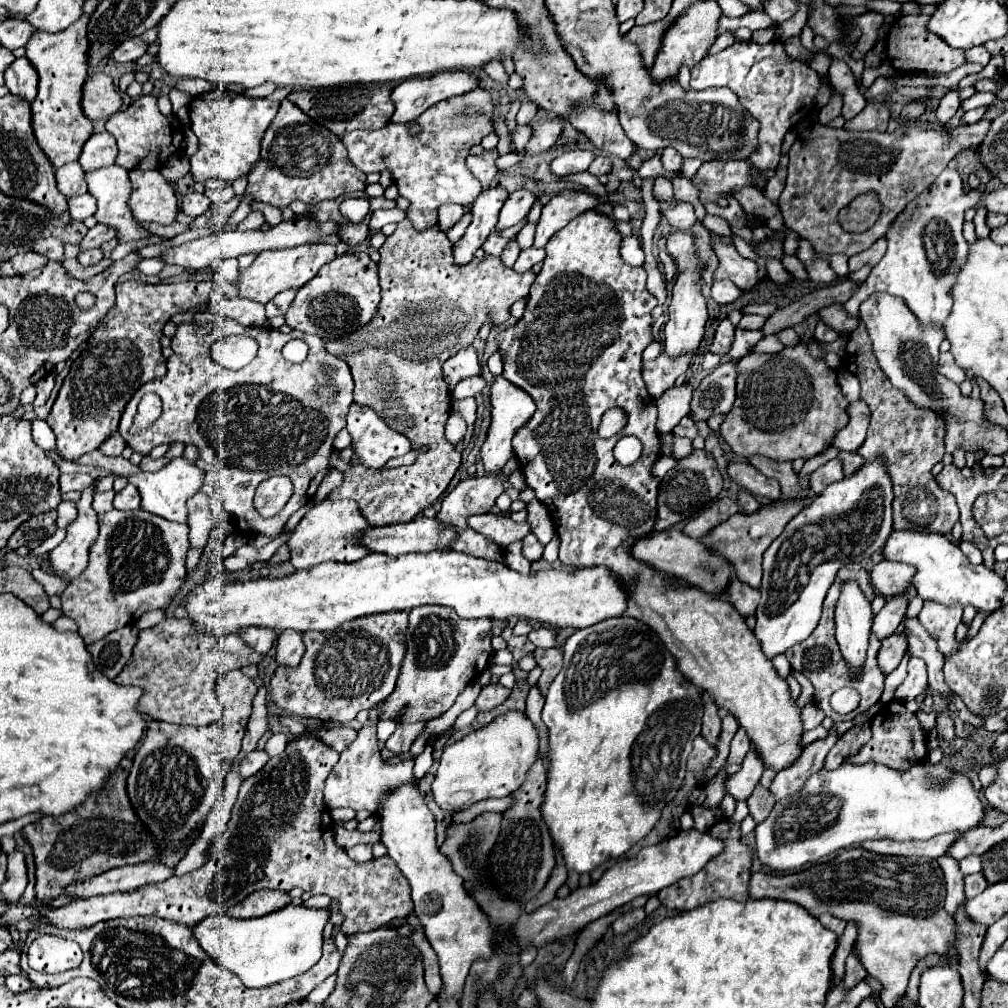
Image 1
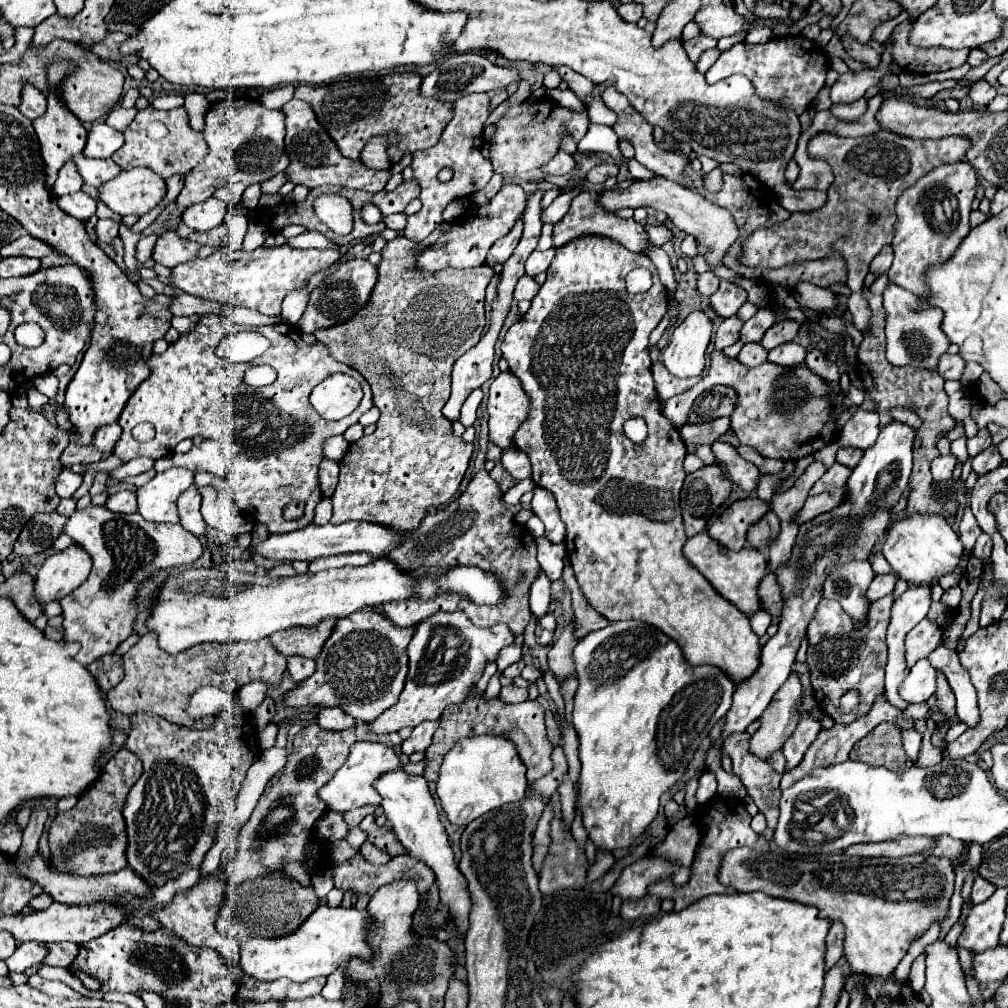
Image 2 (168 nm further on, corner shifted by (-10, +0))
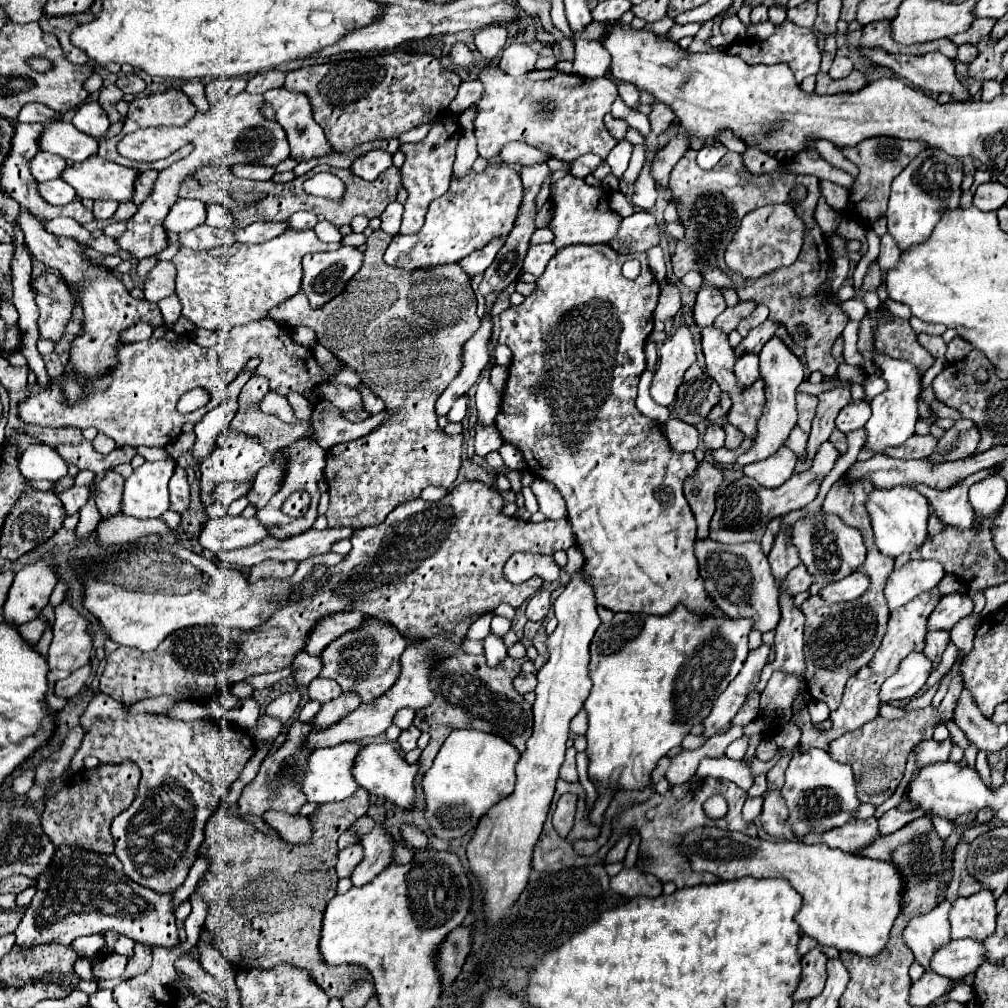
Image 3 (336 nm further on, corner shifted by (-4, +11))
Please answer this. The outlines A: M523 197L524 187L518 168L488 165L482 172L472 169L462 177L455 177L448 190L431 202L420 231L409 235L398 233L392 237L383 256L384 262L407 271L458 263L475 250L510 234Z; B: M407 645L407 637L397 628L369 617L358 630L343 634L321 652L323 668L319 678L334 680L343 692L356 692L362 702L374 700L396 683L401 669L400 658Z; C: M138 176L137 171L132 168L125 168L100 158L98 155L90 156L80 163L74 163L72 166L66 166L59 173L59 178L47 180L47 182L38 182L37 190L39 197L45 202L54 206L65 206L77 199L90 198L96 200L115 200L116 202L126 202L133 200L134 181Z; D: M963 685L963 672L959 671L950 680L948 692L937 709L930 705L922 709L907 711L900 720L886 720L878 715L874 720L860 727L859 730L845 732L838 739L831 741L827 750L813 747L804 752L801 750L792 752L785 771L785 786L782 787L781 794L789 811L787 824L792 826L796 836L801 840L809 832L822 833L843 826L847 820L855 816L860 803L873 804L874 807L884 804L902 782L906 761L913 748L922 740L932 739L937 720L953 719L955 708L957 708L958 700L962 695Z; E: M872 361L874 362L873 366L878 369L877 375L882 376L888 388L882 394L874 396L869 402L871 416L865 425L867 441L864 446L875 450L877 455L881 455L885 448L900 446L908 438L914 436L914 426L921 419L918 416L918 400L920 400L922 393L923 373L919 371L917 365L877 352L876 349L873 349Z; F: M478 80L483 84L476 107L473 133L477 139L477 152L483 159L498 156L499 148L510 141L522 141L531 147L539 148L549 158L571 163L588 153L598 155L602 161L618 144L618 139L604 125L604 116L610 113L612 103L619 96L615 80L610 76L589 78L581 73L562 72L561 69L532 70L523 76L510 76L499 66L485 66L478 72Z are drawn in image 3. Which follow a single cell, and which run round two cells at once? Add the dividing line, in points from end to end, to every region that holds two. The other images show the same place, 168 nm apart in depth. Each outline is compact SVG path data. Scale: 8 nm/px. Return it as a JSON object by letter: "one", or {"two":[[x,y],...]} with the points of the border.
{"A":"one","B":"one","C":{"two":[[58,178],[63,179],[74,190],[74,195],[77,198]]},"D":{"two":[[827,750],[833,759],[846,763],[851,768],[855,794],[860,802]]},"E":"one","F":"one"}

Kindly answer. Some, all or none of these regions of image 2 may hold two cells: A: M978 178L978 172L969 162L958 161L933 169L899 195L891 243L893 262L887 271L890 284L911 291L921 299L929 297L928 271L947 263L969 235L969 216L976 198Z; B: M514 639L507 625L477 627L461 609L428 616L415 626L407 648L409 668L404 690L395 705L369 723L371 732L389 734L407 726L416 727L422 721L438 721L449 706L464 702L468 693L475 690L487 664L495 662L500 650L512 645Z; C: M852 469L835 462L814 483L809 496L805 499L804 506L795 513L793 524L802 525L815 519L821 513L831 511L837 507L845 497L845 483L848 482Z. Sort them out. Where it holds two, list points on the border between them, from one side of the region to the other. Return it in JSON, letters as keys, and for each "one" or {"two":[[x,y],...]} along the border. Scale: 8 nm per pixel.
{"A":"one","B":"one","C":{"two":[[844,488],[837,487],[831,491],[824,491],[809,496]]}}

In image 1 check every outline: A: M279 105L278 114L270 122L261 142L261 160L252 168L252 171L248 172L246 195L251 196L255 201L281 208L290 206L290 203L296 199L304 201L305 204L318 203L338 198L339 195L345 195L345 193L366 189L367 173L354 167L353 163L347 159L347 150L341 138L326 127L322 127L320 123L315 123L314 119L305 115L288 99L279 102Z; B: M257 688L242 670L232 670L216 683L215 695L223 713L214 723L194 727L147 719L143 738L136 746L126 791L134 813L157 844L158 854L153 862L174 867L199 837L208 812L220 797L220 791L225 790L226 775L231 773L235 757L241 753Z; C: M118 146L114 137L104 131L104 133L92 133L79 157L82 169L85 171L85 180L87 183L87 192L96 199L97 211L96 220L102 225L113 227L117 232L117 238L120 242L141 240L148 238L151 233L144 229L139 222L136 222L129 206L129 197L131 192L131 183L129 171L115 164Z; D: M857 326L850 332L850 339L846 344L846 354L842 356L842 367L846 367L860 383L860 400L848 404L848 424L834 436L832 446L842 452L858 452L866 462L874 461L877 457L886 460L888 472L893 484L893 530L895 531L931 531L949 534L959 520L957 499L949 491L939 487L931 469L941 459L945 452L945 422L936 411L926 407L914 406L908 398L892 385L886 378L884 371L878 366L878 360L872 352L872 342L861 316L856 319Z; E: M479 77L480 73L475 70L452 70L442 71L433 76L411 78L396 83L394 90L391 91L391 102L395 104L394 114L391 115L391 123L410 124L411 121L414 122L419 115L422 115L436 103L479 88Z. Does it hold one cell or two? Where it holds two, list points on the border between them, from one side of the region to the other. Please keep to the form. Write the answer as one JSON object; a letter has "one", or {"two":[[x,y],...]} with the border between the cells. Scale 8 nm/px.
{"A":"one","B":"one","C":{"two":[[114,164],[101,166],[85,172]]},"D":{"two":[[860,400],[867,406],[870,413],[865,439],[857,451]]},"E":"one"}

